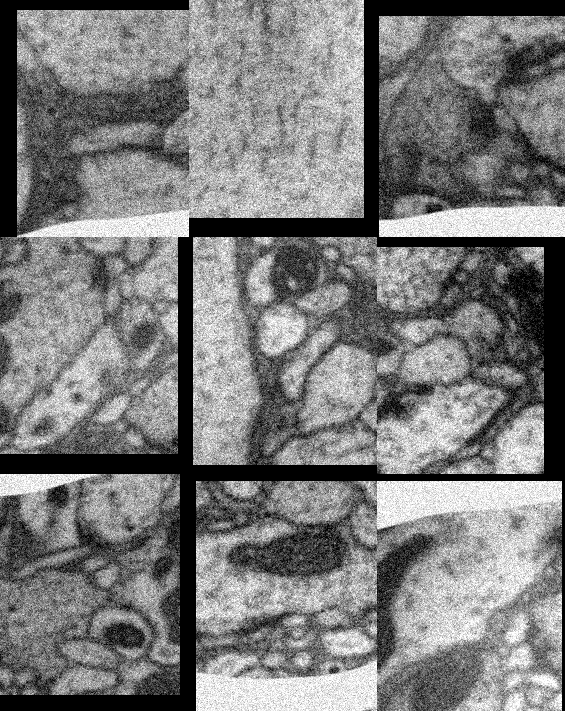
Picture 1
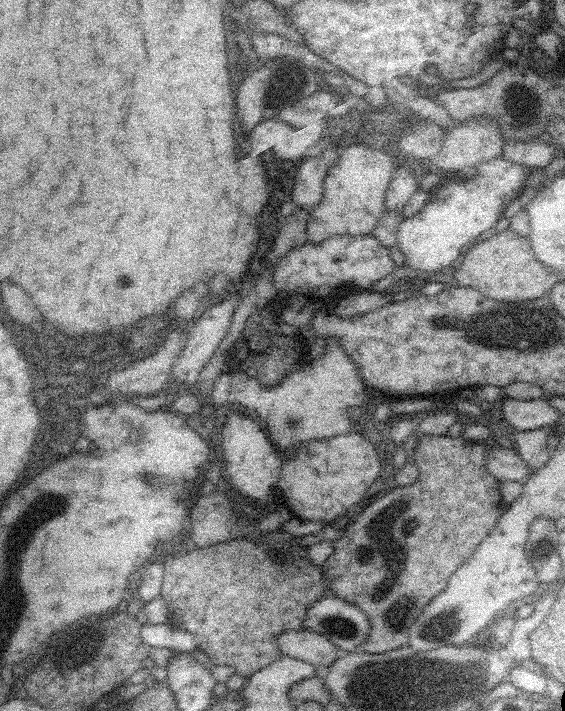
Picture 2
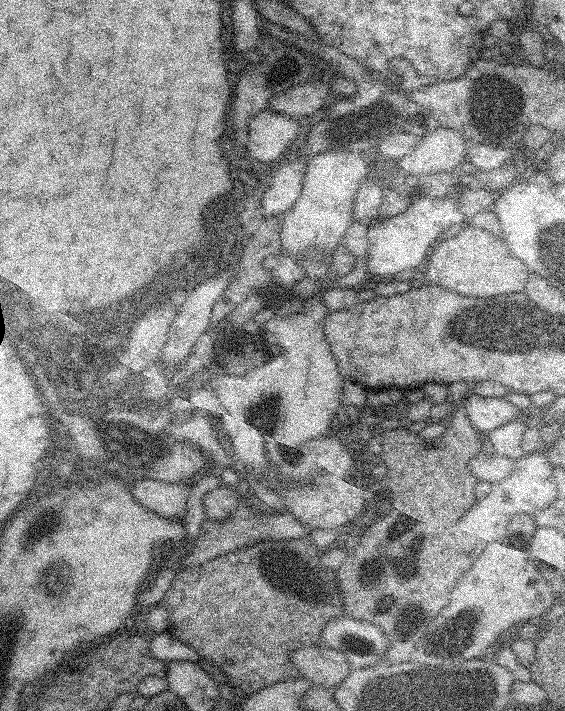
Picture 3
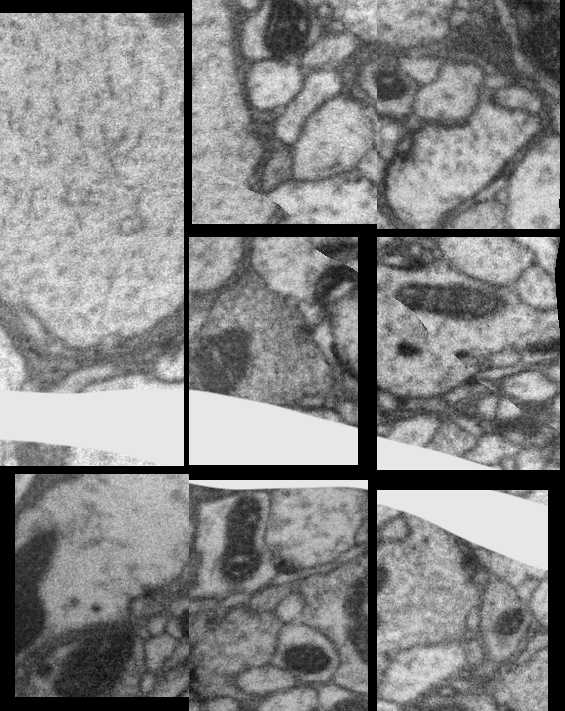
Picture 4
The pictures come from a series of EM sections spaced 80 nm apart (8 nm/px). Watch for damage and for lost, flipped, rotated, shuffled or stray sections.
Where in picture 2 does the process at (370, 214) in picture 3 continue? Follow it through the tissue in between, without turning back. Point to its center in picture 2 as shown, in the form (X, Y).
(405, 184)

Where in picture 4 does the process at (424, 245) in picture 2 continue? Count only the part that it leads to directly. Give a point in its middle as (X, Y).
(435, 168)

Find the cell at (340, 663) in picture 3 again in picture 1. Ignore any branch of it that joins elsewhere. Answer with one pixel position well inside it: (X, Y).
(86, 652)

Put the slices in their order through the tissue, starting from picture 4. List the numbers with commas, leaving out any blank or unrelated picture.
4, 1, 2, 3

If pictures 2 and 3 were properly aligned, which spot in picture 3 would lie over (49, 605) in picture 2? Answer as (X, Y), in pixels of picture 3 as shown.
(53, 620)

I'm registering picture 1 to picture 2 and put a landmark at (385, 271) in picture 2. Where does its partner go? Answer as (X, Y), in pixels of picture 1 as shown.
(560, 35)

